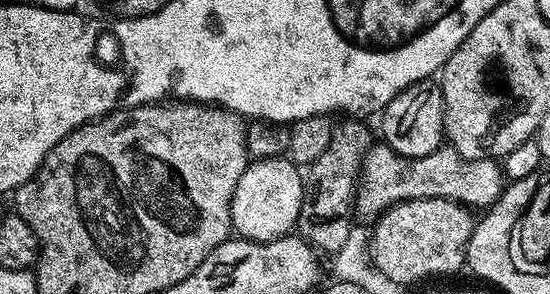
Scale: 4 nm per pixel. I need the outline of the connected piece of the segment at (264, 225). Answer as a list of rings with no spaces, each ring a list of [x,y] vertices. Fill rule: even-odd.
[[[280,155],[248,163],[241,174],[241,182],[237,182],[237,190],[233,190],[232,229],[239,232],[242,239],[256,240],[262,244],[281,239],[298,225],[304,191],[304,173],[289,158]]]

